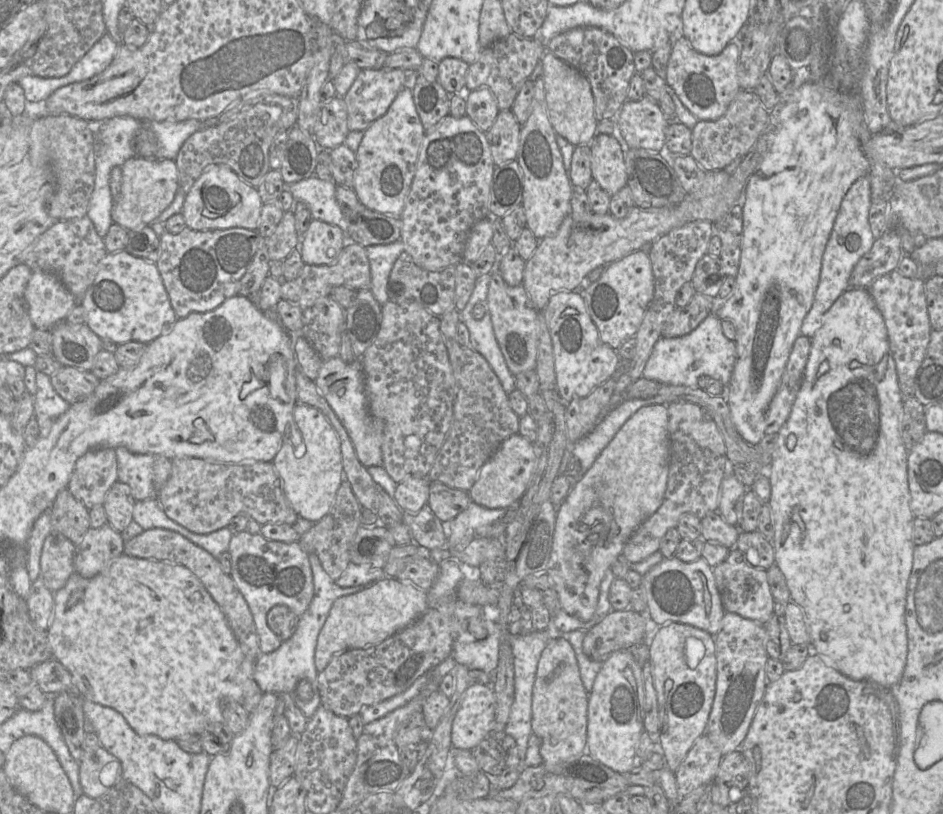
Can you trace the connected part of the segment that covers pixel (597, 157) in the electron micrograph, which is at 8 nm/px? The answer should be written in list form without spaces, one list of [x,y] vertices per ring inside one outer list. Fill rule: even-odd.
[[[597,133],[589,144],[592,178],[613,196],[627,185],[624,153],[612,135]]]

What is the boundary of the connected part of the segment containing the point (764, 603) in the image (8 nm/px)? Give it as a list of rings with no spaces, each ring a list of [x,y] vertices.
[[[737,548],[730,549],[726,559],[713,568],[716,586],[726,612],[765,624],[774,615],[774,598],[768,583],[767,570],[751,566],[745,554]]]

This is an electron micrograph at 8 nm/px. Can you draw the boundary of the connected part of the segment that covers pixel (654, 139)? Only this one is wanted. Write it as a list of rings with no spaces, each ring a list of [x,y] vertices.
[[[648,96],[639,101],[627,100],[617,114],[618,126],[622,137],[630,148],[646,149],[660,152],[666,148],[666,128],[671,120],[668,119],[659,104]]]

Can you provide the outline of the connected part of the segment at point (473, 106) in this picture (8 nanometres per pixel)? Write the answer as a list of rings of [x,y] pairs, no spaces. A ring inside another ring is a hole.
[[[487,87],[466,92],[466,116],[482,132],[487,132],[500,112],[496,97]]]

